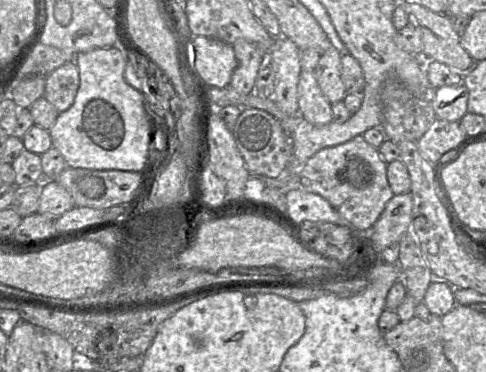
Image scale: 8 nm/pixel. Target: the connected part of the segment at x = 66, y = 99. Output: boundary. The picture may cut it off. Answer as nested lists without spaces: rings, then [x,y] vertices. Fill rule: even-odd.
[[[70,61],[46,77],[43,97],[61,113],[73,104],[78,86],[78,68],[74,61]]]

